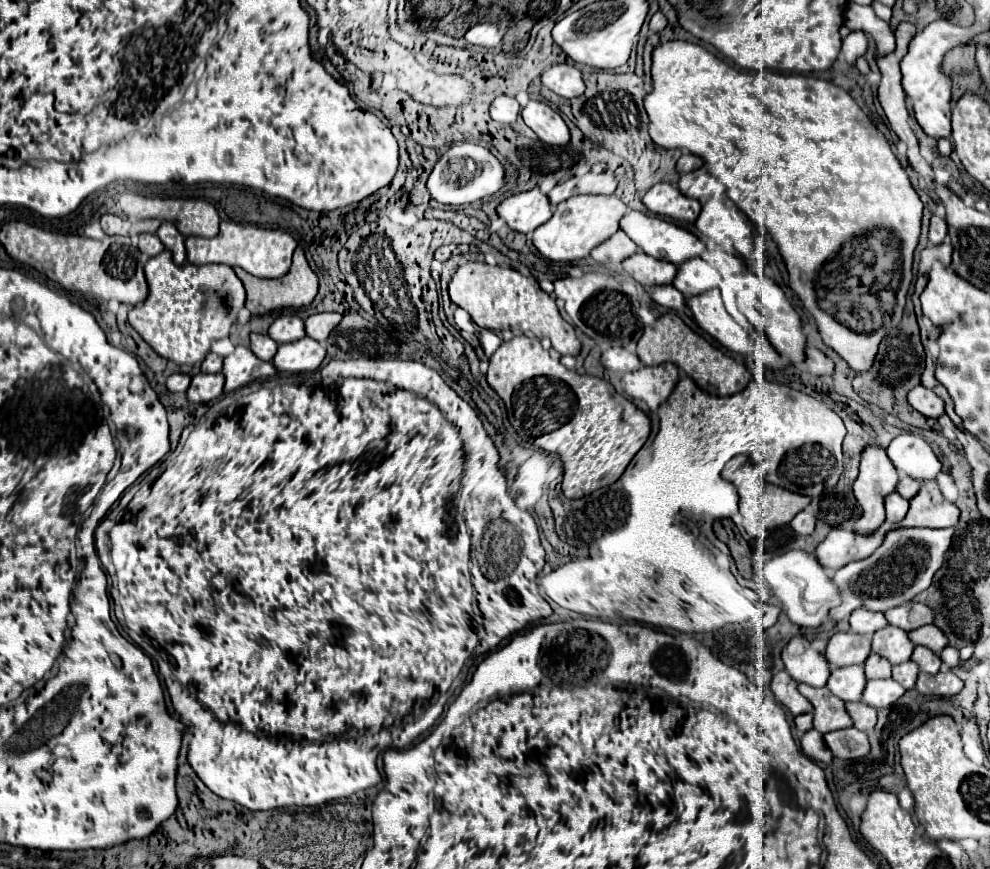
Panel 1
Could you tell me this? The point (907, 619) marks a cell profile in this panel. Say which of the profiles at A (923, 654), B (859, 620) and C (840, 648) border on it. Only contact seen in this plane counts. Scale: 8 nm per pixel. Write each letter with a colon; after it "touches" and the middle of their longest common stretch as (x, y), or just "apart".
A: apart
B: touches (886, 619)
C: apart

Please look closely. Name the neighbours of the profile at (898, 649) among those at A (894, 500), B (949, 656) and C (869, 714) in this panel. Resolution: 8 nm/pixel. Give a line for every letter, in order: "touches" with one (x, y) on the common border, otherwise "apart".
A: apart
B: apart
C: apart

